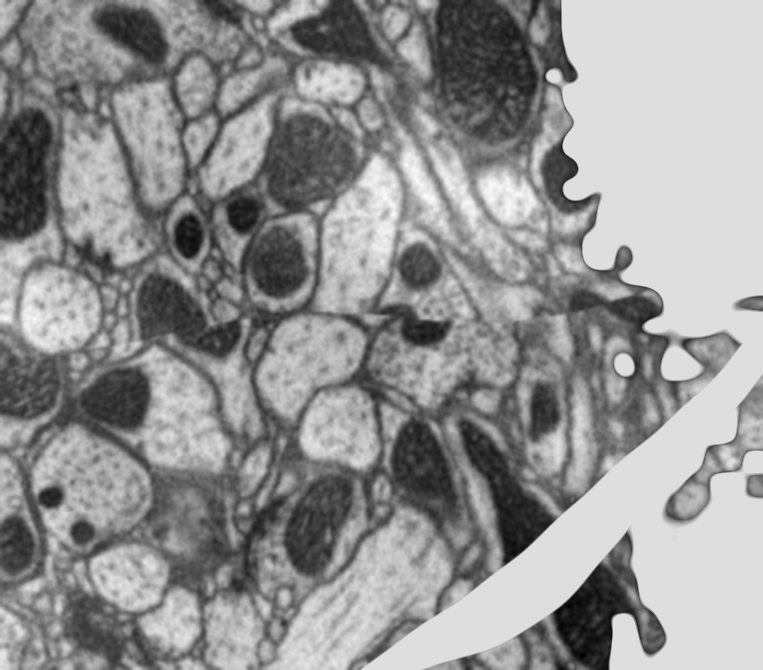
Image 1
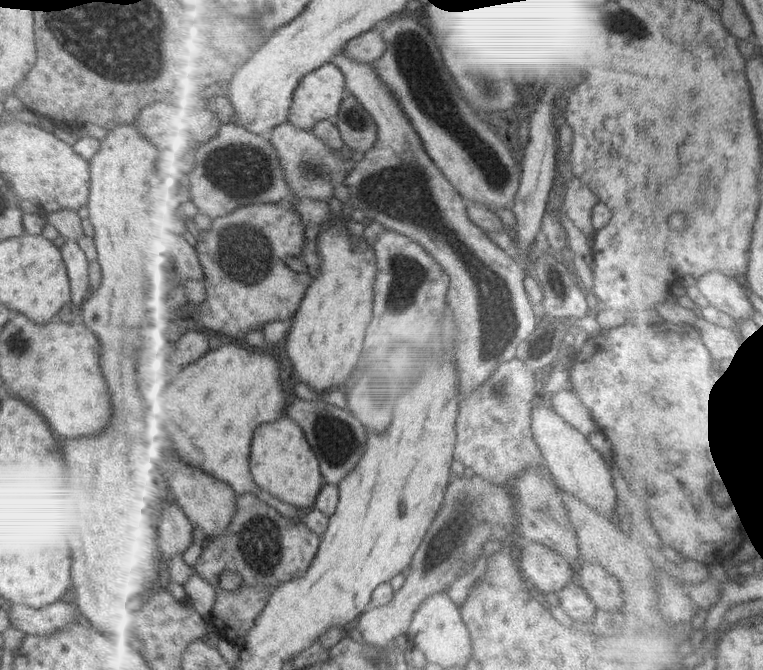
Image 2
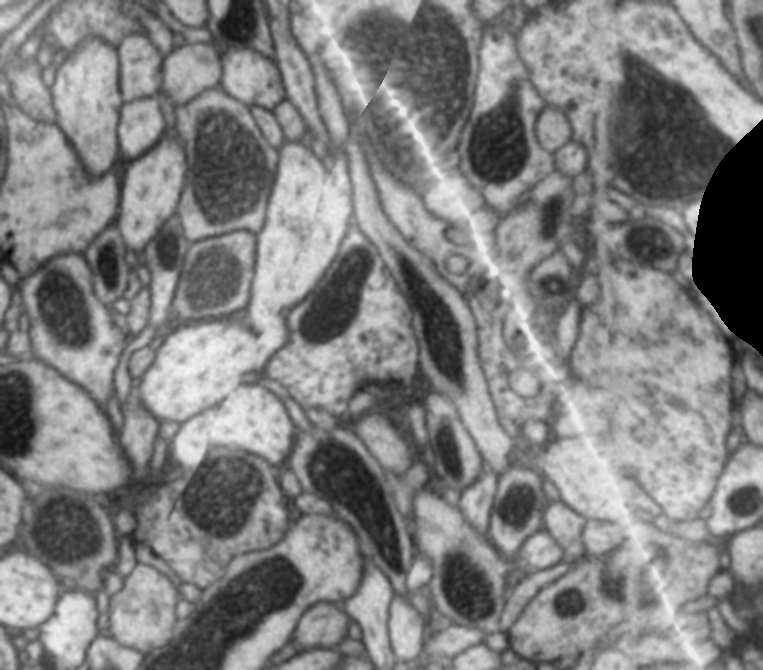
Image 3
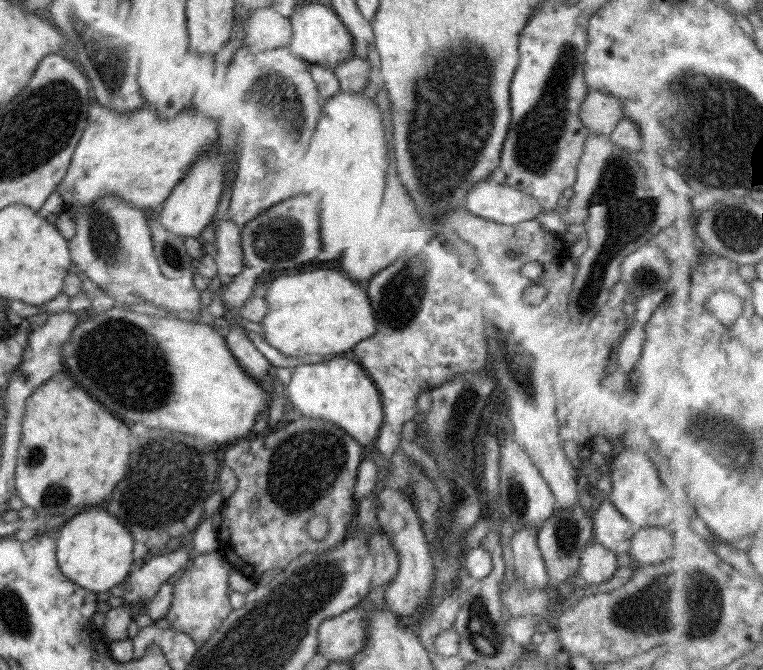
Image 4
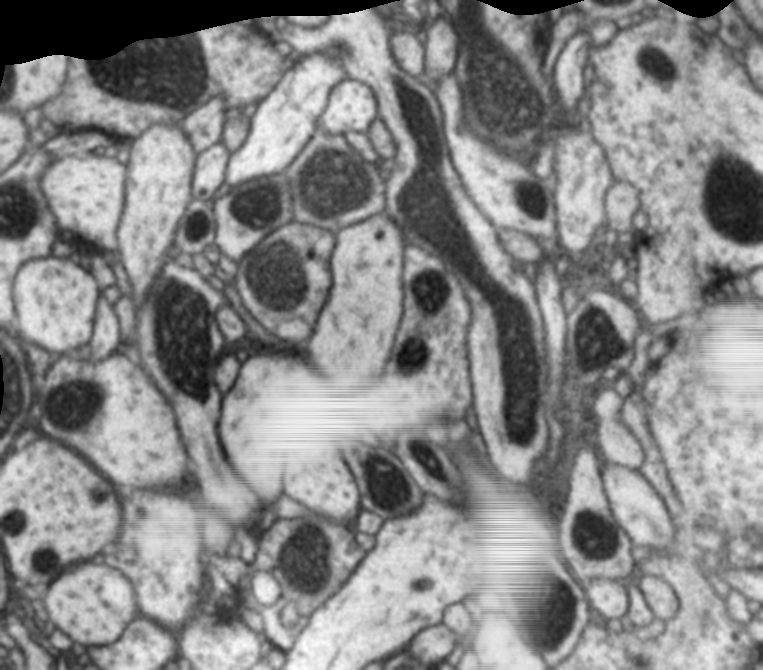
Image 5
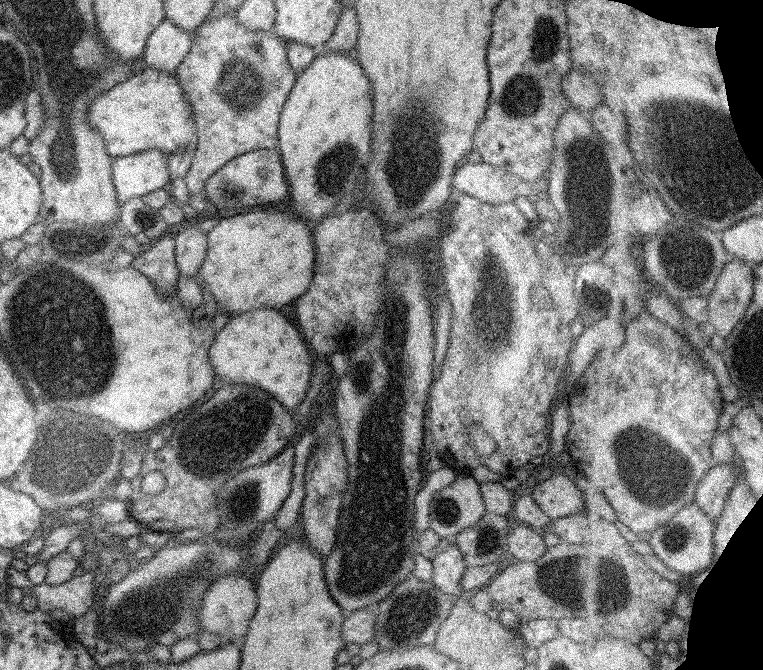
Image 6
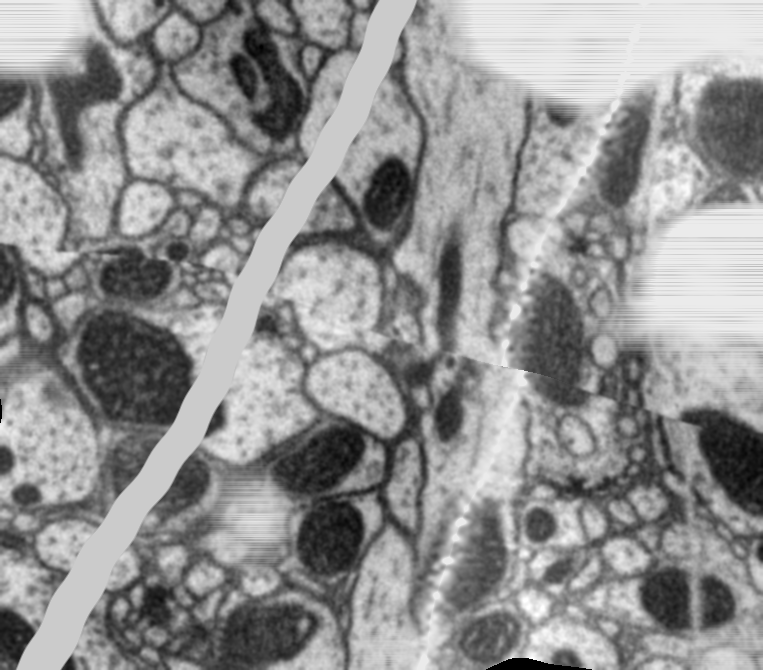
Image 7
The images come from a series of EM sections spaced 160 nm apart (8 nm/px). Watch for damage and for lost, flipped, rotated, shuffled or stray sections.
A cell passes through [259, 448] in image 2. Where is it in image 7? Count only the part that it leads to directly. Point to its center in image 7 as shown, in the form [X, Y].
[359, 388]

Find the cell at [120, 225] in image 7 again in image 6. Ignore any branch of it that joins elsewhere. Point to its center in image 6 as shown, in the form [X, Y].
[140, 175]

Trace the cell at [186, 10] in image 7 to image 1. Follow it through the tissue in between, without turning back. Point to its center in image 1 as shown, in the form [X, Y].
[196, 85]

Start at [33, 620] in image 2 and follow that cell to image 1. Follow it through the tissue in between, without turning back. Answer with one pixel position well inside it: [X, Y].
[171, 632]

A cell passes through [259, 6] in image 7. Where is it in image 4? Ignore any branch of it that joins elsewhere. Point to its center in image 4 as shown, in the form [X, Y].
[265, 29]

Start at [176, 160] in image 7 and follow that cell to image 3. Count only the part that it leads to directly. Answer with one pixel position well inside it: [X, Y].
[46, 204]

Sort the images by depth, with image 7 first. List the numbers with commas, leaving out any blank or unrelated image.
7, 6, 4, 3, 1, 5, 2

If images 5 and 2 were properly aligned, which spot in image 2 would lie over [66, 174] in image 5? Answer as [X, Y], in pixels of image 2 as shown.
[33, 141]

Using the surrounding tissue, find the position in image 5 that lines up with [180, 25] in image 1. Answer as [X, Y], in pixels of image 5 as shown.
[209, 50]

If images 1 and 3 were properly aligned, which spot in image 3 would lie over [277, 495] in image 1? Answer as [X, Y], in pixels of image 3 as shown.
[164, 512]

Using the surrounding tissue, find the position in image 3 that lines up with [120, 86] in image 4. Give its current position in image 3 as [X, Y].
[43, 108]

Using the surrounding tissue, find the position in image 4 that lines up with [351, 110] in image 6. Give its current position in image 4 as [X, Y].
[378, 137]

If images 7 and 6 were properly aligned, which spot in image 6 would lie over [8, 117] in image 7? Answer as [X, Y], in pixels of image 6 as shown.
[6, 101]

